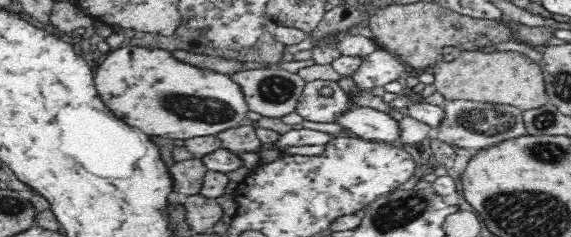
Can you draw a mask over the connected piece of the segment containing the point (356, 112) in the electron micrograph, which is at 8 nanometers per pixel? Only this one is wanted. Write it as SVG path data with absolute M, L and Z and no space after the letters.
M352 106L340 116L336 116L334 123L339 124L343 130L354 132L360 138L369 141L386 143L398 140L400 136L398 121L392 119L388 112L370 107Z

